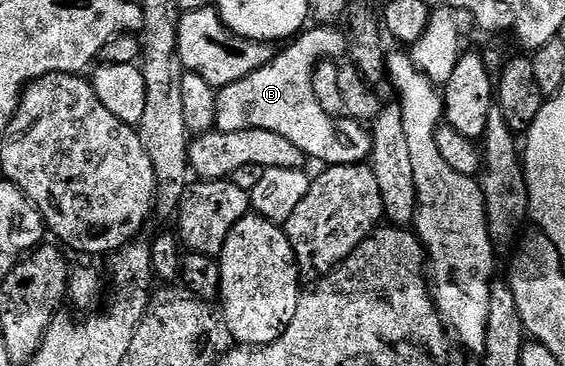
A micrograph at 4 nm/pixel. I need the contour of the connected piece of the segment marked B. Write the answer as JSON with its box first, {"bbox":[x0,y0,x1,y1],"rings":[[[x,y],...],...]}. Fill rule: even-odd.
{"bbox":[215,24,373,166],"rings":[[[325,24],[316,28],[318,30],[309,28],[298,34],[284,47],[282,54],[281,51],[274,53],[271,61],[251,72],[251,76],[220,87],[216,91],[215,126],[223,134],[240,130],[275,132],[310,159],[318,158],[329,166],[353,166],[372,155],[373,140],[360,121],[348,116],[333,117],[321,110],[312,91],[312,74],[316,64],[344,55],[345,38],[337,28]]]}

